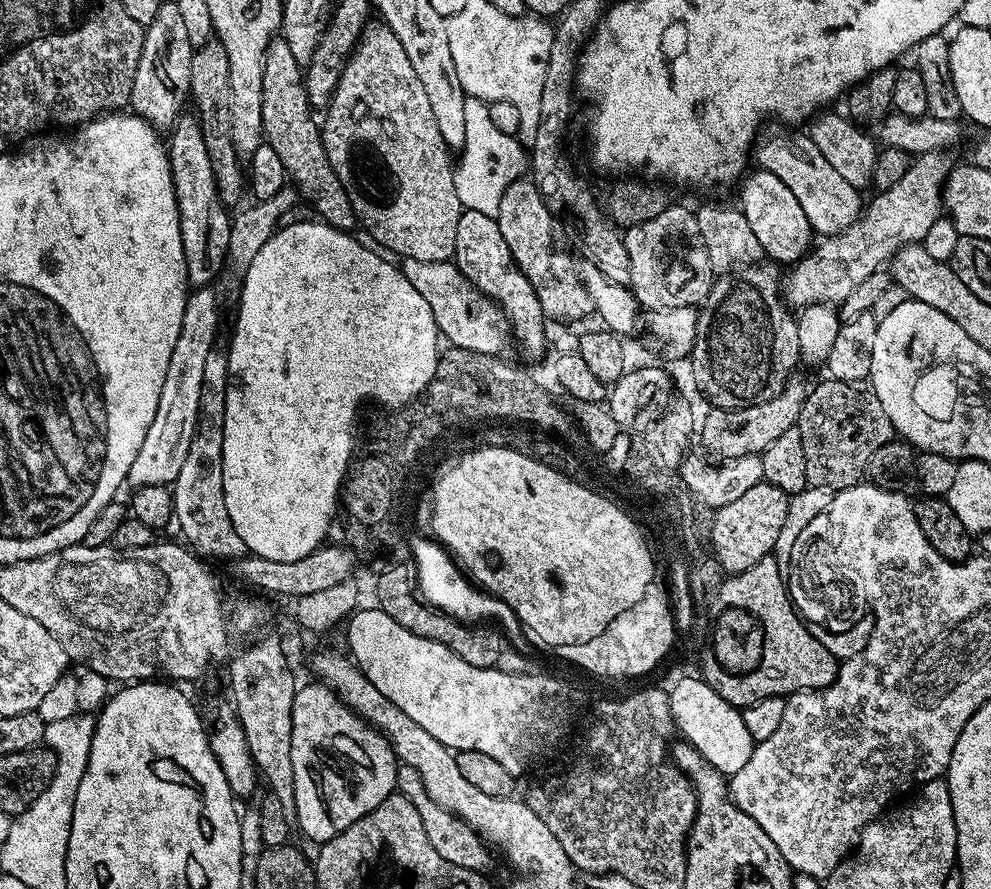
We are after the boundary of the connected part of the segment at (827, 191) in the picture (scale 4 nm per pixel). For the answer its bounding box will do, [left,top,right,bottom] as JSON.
[754,130,862,237]

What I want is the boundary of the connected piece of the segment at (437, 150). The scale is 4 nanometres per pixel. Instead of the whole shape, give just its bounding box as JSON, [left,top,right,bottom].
[321,22,462,260]

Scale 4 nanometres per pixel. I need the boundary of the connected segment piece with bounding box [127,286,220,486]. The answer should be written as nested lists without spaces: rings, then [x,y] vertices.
[[[215,287],[189,291],[182,314],[182,330],[174,340],[174,354],[166,364],[166,378],[162,382],[162,395],[154,418],[149,420],[146,434],[141,437],[142,448],[133,452],[134,464],[128,471],[127,483],[132,486],[171,486],[186,462],[186,453],[194,438],[196,423],[200,417],[202,398],[202,374],[206,370],[206,358],[217,347],[216,331],[220,328],[220,296]]]

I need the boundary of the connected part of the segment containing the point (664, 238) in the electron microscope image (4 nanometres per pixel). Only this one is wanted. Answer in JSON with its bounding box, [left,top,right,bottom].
[623,206,714,309]

